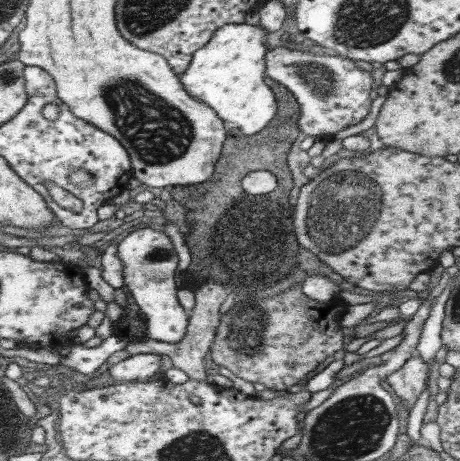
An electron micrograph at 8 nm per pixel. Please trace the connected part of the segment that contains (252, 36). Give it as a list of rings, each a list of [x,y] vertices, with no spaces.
[[[226,24],[194,52],[188,69],[179,78],[192,99],[212,108],[224,123],[238,128],[246,137],[258,134],[276,116],[275,95],[264,82],[267,35],[268,30],[259,25]]]

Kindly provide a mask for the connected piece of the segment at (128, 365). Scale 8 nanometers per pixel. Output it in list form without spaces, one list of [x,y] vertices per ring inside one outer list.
[[[135,354],[108,367],[115,382],[128,382],[154,376],[162,368],[159,354]]]

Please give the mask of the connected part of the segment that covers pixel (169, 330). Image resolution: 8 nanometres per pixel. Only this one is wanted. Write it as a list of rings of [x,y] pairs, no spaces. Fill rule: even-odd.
[[[146,227],[130,232],[117,245],[118,257],[124,261],[123,286],[130,291],[132,300],[146,317],[148,339],[167,344],[180,343],[185,338],[190,313],[184,311],[176,297],[178,288],[174,274],[178,268],[178,254],[174,243],[164,231]]]

